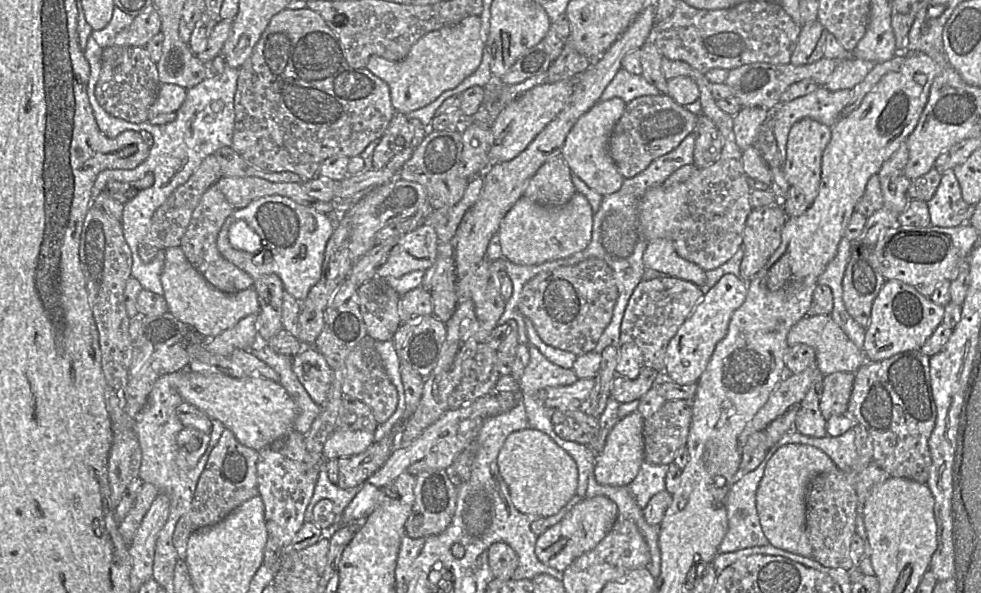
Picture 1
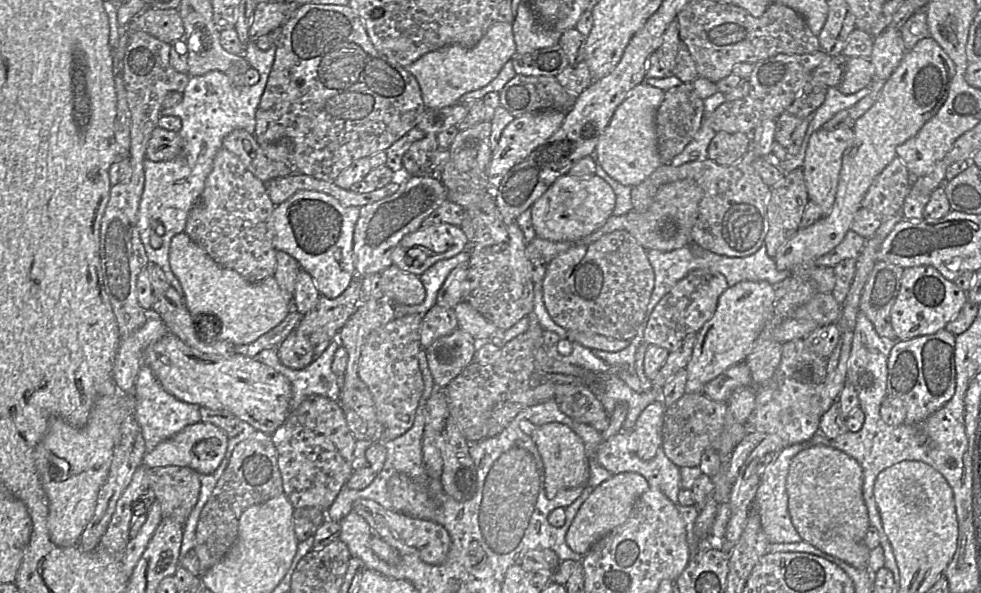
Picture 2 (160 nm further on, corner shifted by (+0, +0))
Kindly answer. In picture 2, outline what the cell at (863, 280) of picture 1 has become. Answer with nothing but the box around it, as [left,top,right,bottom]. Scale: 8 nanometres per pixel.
[859,261,903,342]

